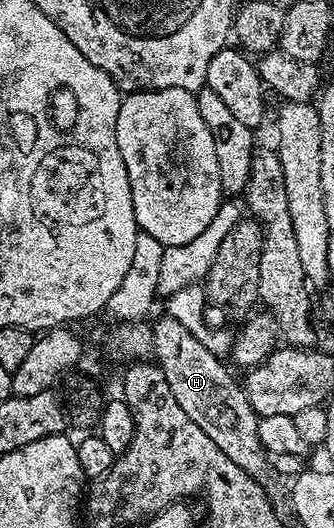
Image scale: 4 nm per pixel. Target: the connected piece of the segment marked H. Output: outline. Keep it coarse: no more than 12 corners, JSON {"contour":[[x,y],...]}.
{"contour":[[167,315],[152,353],[178,407],[257,479],[260,417],[226,363]]}

